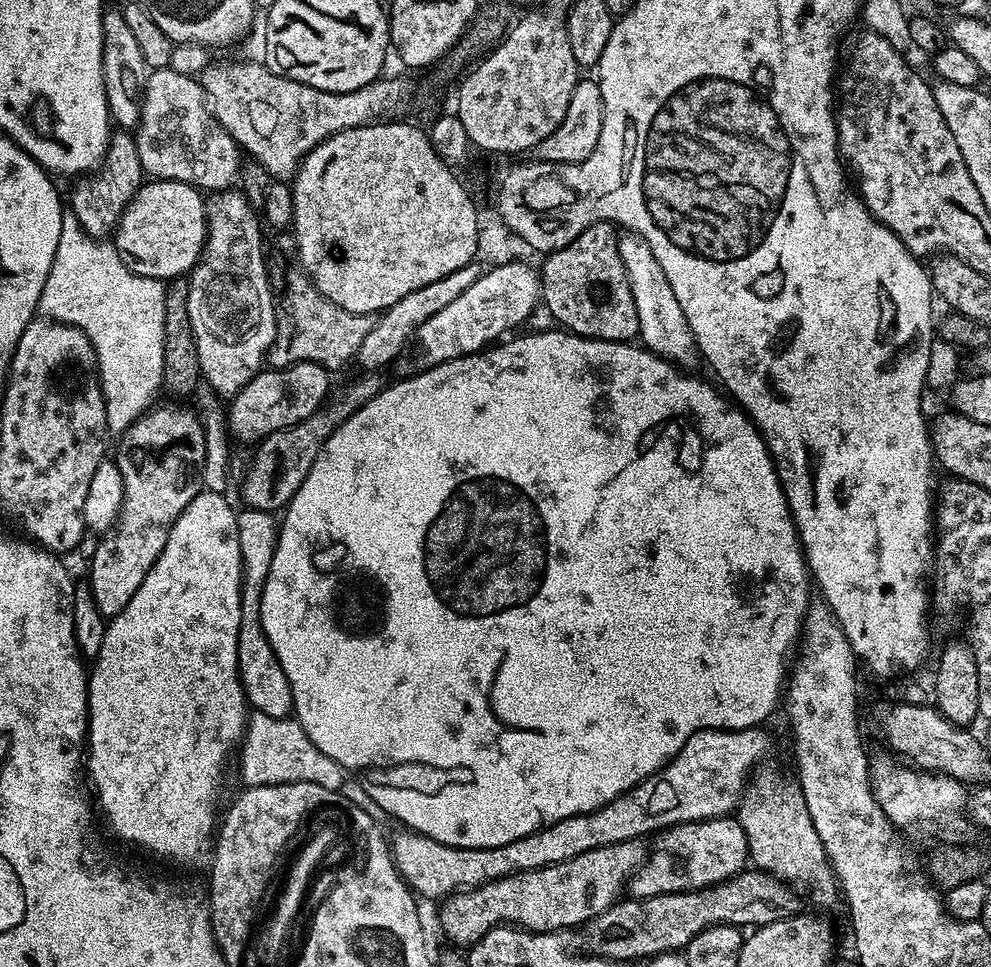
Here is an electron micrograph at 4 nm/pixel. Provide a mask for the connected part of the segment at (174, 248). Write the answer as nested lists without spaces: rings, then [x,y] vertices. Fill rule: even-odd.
[[[152,178],[141,184],[126,206],[114,243],[122,262],[134,274],[171,282],[187,277],[195,268],[207,233],[208,209],[201,189],[177,180]]]

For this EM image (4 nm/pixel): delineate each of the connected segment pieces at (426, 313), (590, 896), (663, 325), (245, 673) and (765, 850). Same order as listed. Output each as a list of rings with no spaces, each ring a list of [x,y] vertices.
[[[473,262],[462,266],[462,270],[454,270],[454,274],[446,274],[446,278],[438,278],[438,282],[430,282],[430,286],[422,286],[422,290],[414,290],[414,294],[406,294],[406,298],[401,298],[394,302],[394,306],[387,308],[385,312],[373,323],[370,334],[366,334],[362,346],[358,346],[358,354],[355,363],[361,364],[359,367],[364,370],[380,370],[383,364],[388,364],[404,347],[408,344],[408,339],[415,337],[419,333],[420,327],[438,310],[443,310],[445,306],[450,306],[454,298],[458,298],[482,275],[482,268],[479,263]]]
[[[639,839],[598,846],[598,850],[586,850],[586,854],[578,854],[578,858],[554,866],[515,872],[480,888],[455,892],[439,905],[440,928],[454,943],[471,946],[492,928],[501,926],[563,933],[564,928],[572,928],[575,924],[587,925],[589,920],[601,916],[611,904],[621,899],[628,881],[644,865],[644,843]]]
[[[635,234],[621,235],[618,239],[618,250],[622,254],[626,278],[634,294],[634,310],[638,310],[639,343],[685,370],[695,369],[692,367],[696,360],[698,364],[696,339],[686,322],[686,314],[682,314],[682,306],[662,271],[662,266],[658,266],[658,258],[654,258],[648,243]]]
[[[245,507],[236,515],[238,544],[241,560],[240,622],[238,632],[238,666],[240,684],[251,709],[271,717],[289,717],[293,711],[293,694],[289,679],[270,646],[261,624],[261,596],[266,575],[276,549],[279,536],[277,517],[257,508]]]
[[[757,771],[749,779],[738,805],[738,819],[746,834],[751,863],[759,871],[778,877],[789,888],[799,890],[805,897],[808,895],[818,907],[830,907],[835,902],[836,896],[838,900],[838,881],[832,865],[828,862],[826,850],[822,846],[822,838],[818,838],[818,830],[814,830],[814,822],[810,822],[810,810],[806,810],[806,802],[799,783],[787,784],[776,772],[759,772]]]

